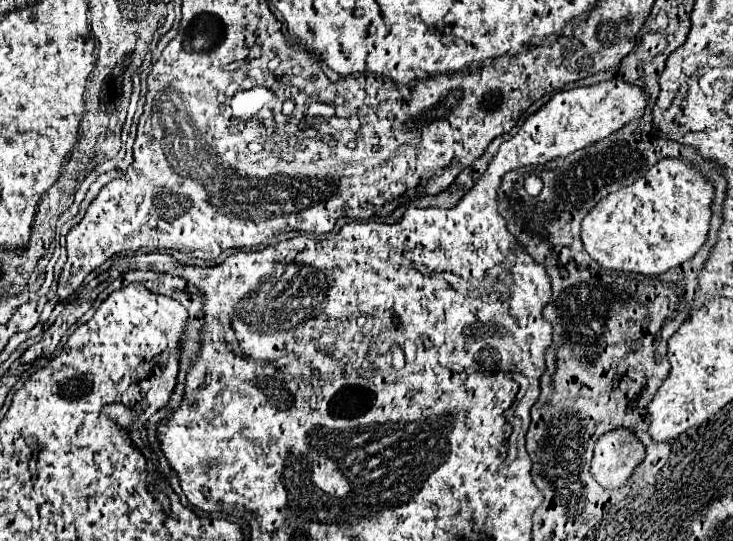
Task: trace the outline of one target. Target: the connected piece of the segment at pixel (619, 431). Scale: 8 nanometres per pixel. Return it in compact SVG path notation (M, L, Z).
M617 427L613 431L607 431L605 435L601 435L595 443L595 455L593 455L593 463L591 463L591 475L595 477L595 481L599 481L603 487L607 489L617 489L621 487L633 473L635 465L641 463L641 459L645 457L645 447L643 443L635 437L633 429L627 427Z

